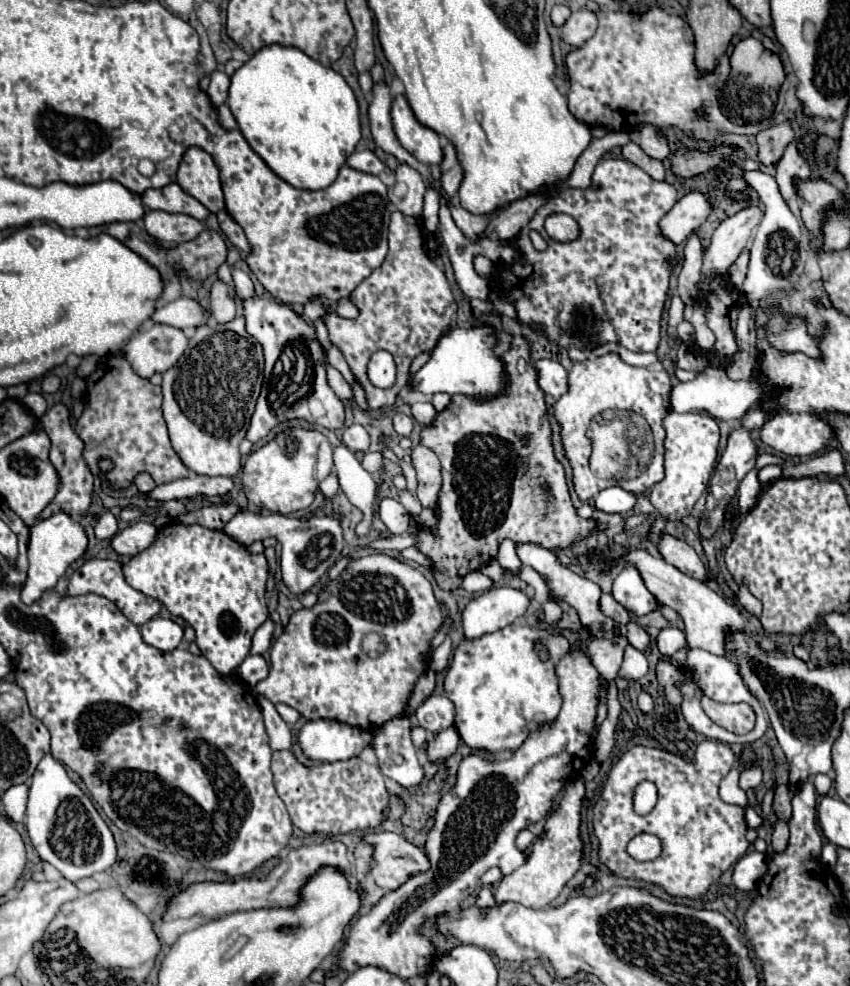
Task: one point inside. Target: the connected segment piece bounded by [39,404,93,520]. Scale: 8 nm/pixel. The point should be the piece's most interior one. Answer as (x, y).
(75, 495)

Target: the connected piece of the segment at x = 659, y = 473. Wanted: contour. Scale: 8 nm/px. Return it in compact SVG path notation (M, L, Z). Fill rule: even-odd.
M609 352L605 356L599 356L595 360L585 360L573 364L573 370L569 372L569 392L557 400L555 406L555 418L561 424L561 434L563 434L563 446L567 452L567 458L571 460L573 466L573 484L575 492L579 498L585 502L599 494L603 488L609 486L623 486L635 494L645 492L647 488L653 488L657 482L663 480L663 442L665 442L665 428L663 428L663 418L669 414L671 404L671 374L667 370L649 370L649 368L637 368L629 366L621 360L619 354ZM603 410L631 410L647 420L651 426L653 438L655 438L655 454L651 464L647 466L645 472L641 472L633 480L603 480L597 478L591 468L589 468L589 458L593 450L593 442L587 436L589 422L593 416L601 414Z

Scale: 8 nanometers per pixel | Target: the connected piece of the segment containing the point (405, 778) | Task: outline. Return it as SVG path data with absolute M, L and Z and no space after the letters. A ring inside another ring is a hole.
M409 716L393 718L373 732L373 750L383 776L393 778L401 788L421 786L425 772L417 760L417 750L411 744Z

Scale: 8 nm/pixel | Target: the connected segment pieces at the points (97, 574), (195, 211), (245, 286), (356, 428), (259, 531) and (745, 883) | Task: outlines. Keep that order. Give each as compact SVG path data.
M89 560L85 562L79 570L73 572L73 576L69 578L69 590L67 590L69 596L83 596L83 594L97 594L97 596L103 596L111 602L117 604L117 608L135 624L135 626L141 626L145 624L147 620L155 618L161 610L161 604L137 590L133 590L127 582L125 582L125 576L123 576L123 564L119 560Z
M177 184L159 188L159 190L145 190L141 196L143 204L151 210L163 210L169 214L187 214L199 222L205 222L211 214L201 202L197 202L193 196L185 194Z
M237 268L233 270L233 282L235 282L235 290L237 290L239 298L251 298L255 294L253 292L253 282L243 270L237 270Z
M351 424L349 428L345 428L341 440L351 452L367 452L369 450L369 434L361 424Z
M243 508L239 510L223 528L225 534L231 534L231 538L247 538L247 522L253 522L253 536L273 536L281 542L281 572L283 582L289 586L291 592L303 594L313 584L319 582L319 578L339 560L343 552L343 528L341 528L341 516L337 514L323 514L323 516L311 516L309 520L301 518L289 518L283 514L259 514L255 510Z
M749 852L745 854L733 868L733 884L739 892L753 892L757 888L759 878L767 872L767 860L763 862L765 854Z

